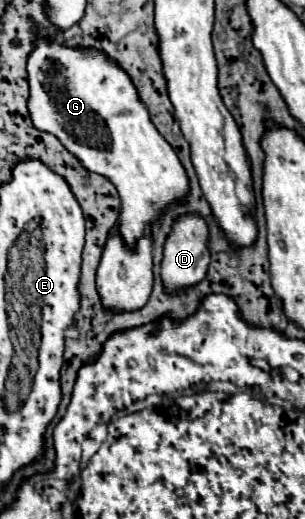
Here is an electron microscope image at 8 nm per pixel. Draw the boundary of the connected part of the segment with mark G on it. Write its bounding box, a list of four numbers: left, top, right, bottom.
[26,33,188,245]

